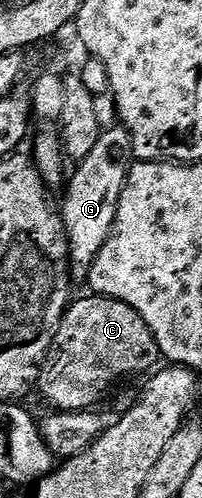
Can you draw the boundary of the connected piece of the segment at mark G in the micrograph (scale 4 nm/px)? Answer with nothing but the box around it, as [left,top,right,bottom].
[62,124,134,284]

